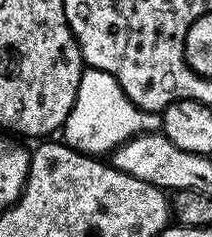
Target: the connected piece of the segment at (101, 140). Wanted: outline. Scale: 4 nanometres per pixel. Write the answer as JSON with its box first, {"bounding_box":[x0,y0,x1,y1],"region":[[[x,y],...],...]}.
{"bounding_box":[61,68,163,158],"region":[[[87,68],[77,86],[77,98],[73,110],[61,129],[62,139],[71,148],[96,158],[106,157],[120,148],[127,140],[142,136],[145,132],[158,132],[163,127],[163,117],[158,112],[143,112],[117,86],[113,74],[105,74],[96,68]]]}

